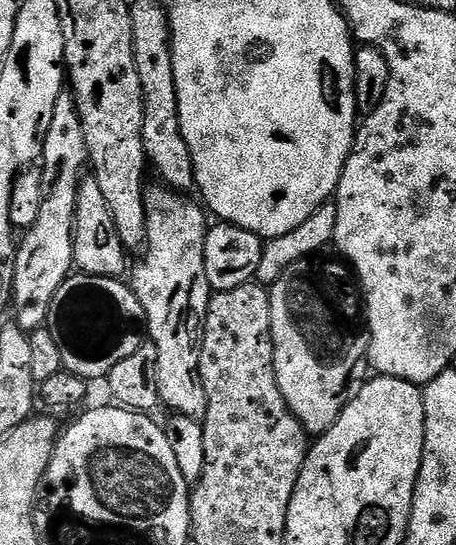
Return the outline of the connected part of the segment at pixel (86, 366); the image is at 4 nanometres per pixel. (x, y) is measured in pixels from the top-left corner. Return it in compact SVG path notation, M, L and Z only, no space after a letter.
M75 272L63 281L61 288L57 288L53 304L49 304L45 329L53 336L53 340L57 340L64 370L88 380L103 380L116 364L133 356L133 352L143 346L147 334L147 317L141 308L141 300L137 300L135 291L126 281L118 277L102 278L101 275Z

